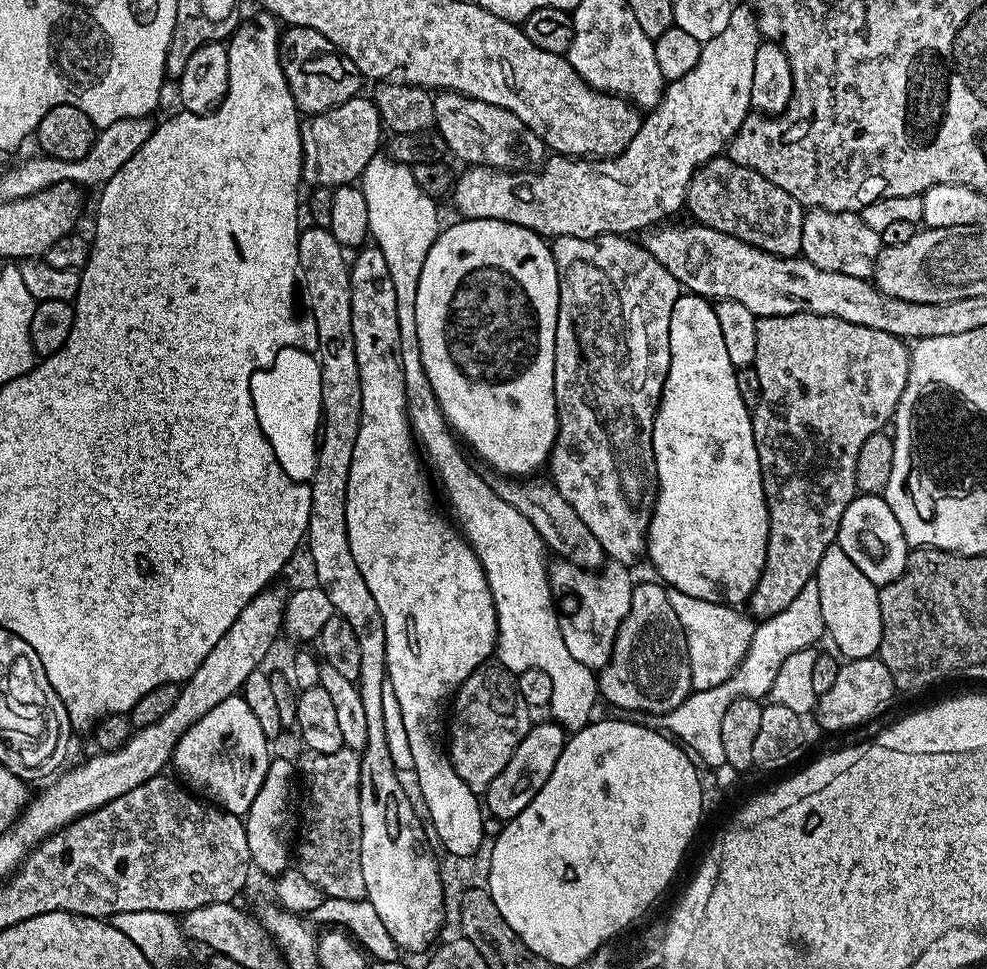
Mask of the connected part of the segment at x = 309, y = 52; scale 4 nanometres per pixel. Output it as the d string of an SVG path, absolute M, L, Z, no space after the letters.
M289 27L280 37L280 65L301 113L325 112L361 95L362 77L358 66L354 66L354 62L343 56L325 36L318 34L318 30Z

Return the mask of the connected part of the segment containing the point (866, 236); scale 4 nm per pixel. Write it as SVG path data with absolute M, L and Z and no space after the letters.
M821 208L804 213L800 250L803 259L822 270L869 279L873 275L881 247L880 233L870 230L870 226L866 226L866 222L857 213L831 212Z

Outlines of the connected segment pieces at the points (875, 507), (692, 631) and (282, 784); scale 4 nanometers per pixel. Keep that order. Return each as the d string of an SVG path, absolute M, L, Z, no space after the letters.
M858 494L850 506L846 506L846 514L842 514L836 539L840 549L850 557L850 562L854 562L854 566L858 566L858 570L862 570L862 574L866 574L866 578L870 578L870 582L877 586L894 582L906 566L910 545L884 496Z
M668 588L668 597L670 606L674 606L674 614L678 614L678 622L682 622L682 630L686 634L693 692L722 686L722 682L729 680L734 670L738 670L738 666L746 658L757 621L749 615L743 616L739 607L706 602L706 598L690 598L690 594L682 594L677 588Z
M273 757L268 764L266 778L251 803L250 810L244 817L247 846L250 849L252 865L256 870L277 877L285 871L288 862L288 840L284 832L290 822L290 798L292 796L292 780L296 778L296 766L286 758Z

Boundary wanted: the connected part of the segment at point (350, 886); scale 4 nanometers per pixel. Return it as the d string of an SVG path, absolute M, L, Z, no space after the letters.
M342 747L334 750L334 754L318 754L305 751L304 757L298 760L298 772L304 775L304 784L308 787L308 805L304 808L304 829L300 832L300 864L298 871L304 876L306 882L312 883L329 900L363 900L366 897L366 881L362 879L362 862L360 851L362 850L362 818L360 817L360 757L348 748Z

